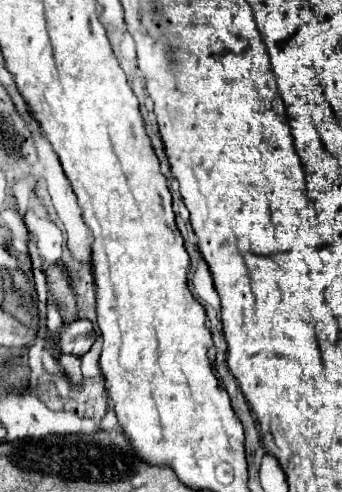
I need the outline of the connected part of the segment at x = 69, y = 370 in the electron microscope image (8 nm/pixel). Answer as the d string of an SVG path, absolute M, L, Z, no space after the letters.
M64 354L64 356L60 356L58 364L64 368L66 376L68 376L72 382L80 382L80 380L82 380L82 372L80 372L80 358L70 356L70 354Z

